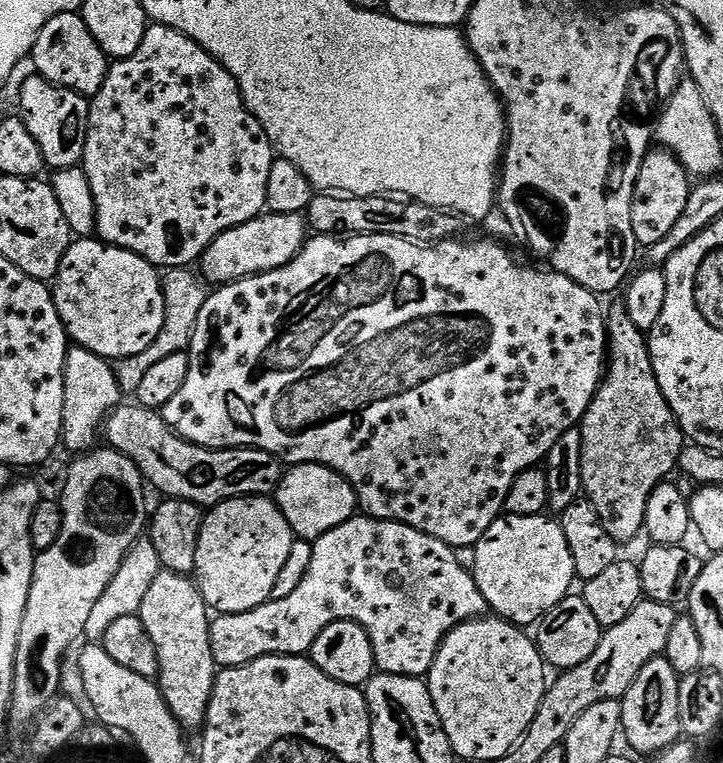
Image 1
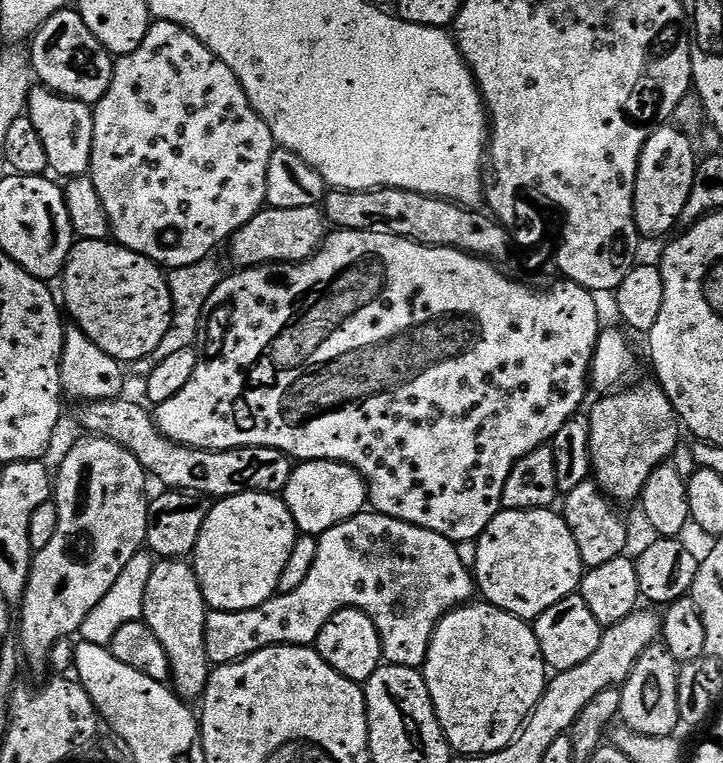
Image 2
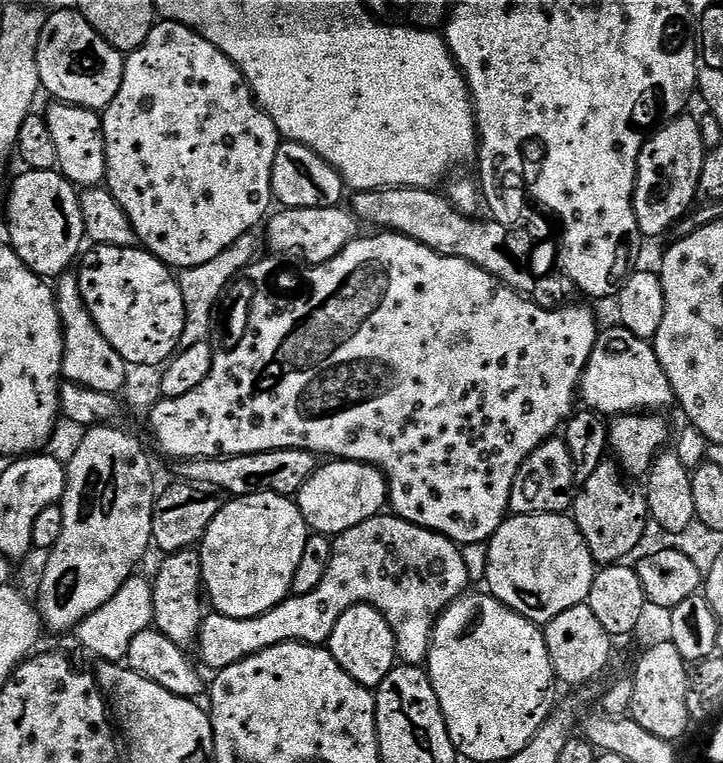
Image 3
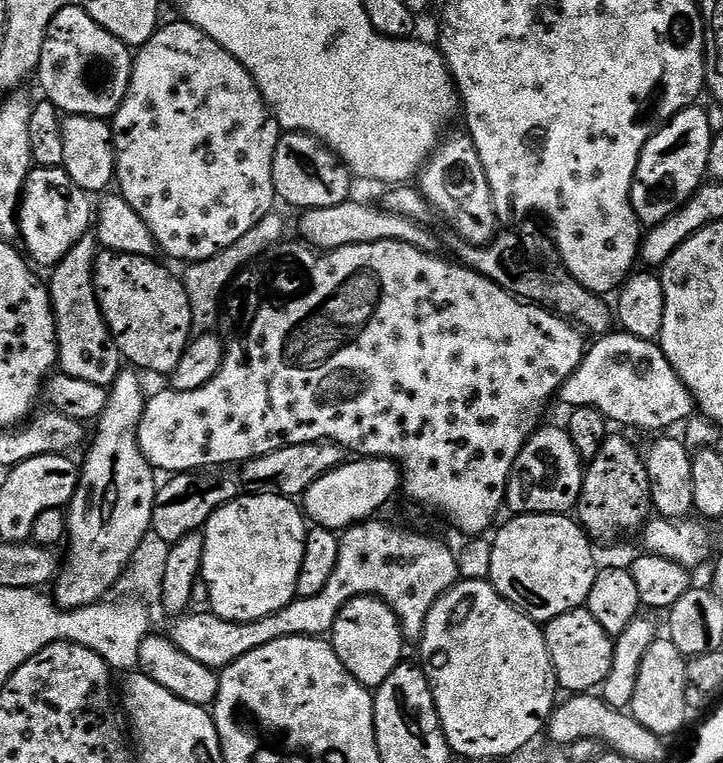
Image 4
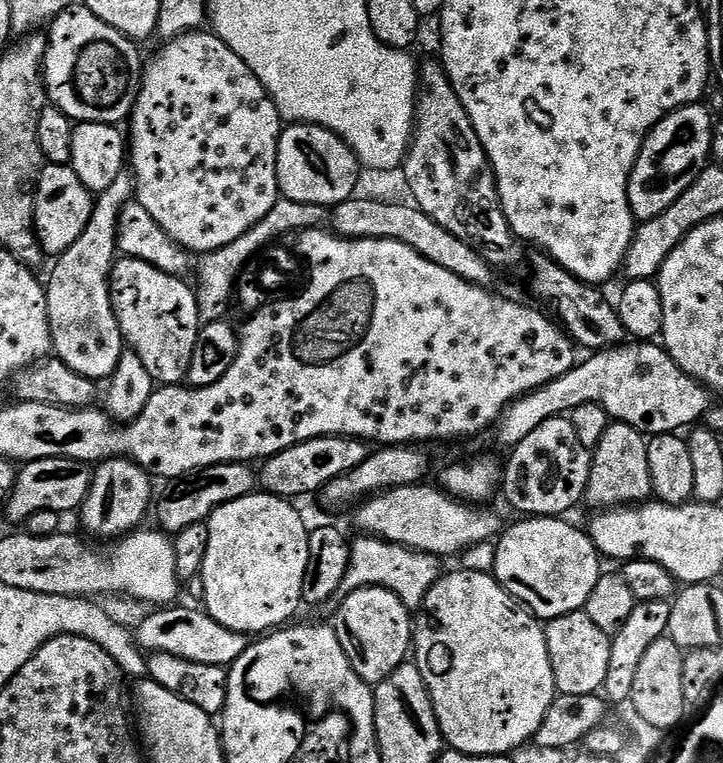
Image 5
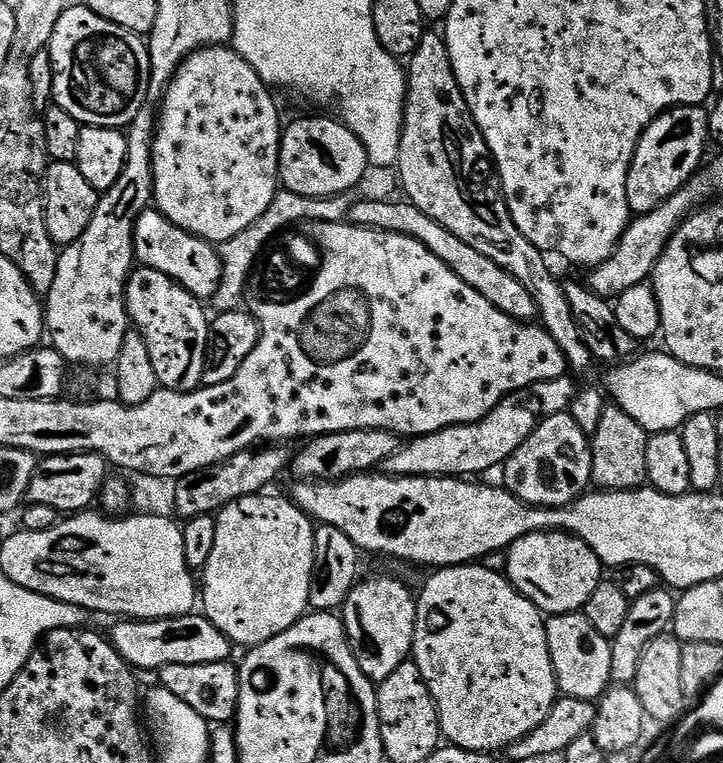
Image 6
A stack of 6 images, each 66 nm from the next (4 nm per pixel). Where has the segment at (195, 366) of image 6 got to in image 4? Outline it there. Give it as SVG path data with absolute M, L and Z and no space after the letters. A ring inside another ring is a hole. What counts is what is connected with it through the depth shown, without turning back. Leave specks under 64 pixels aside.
M101 251L96 257L96 267L94 269L94 283L96 286L96 299L100 302L100 310L104 315L104 320L108 323L108 328L112 332L112 341L118 346L121 357L125 361L128 360L133 369L139 370L141 373L147 372L165 372L171 374L179 365L180 359L188 351L190 341L193 339L192 319L190 318L190 302L186 298L186 290L184 289L184 281L179 275L176 276L172 272L167 272L160 264L155 264L156 260L147 256L131 256L128 253L118 253Z

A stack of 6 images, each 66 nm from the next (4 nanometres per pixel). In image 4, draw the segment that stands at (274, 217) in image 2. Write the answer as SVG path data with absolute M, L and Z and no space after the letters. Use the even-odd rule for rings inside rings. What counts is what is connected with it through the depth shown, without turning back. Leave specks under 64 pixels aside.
M356 198L343 200L338 206L330 206L329 208L309 208L301 216L304 216L300 220L300 232L304 235L301 236L303 243L319 250L321 253L333 252L335 248L345 248L355 244L373 244L374 242L398 242L419 252L429 254L436 254L441 251L439 249L439 238L430 229L424 228L428 226L425 226L421 221L412 220L409 216L403 216L402 214L394 214L384 206L375 208L372 204L359 204Z

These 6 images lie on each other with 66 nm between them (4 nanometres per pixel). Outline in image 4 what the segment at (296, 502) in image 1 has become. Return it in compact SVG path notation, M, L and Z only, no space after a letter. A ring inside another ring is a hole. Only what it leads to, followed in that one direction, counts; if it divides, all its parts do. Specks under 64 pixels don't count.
M383 456L352 458L319 476L305 490L302 511L317 527L347 530L354 524L373 519L379 513L376 511L386 507L392 495L399 493L401 488L400 465L396 461L385 460Z

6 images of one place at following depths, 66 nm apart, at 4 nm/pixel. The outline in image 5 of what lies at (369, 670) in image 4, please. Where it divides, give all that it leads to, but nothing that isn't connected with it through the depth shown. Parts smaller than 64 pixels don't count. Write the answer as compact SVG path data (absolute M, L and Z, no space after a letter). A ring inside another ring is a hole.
M359 588L343 597L336 612L334 627L350 666L370 686L381 684L400 664L409 659L414 648L414 616L408 607L385 588Z

